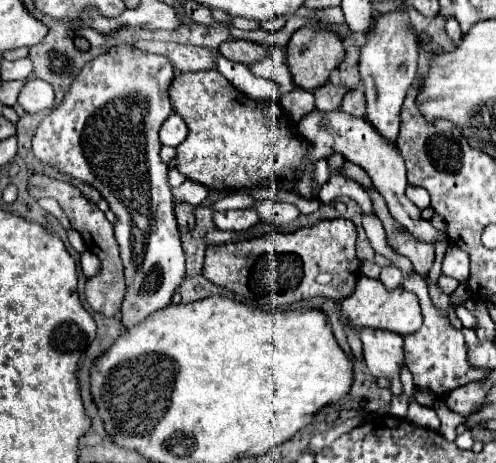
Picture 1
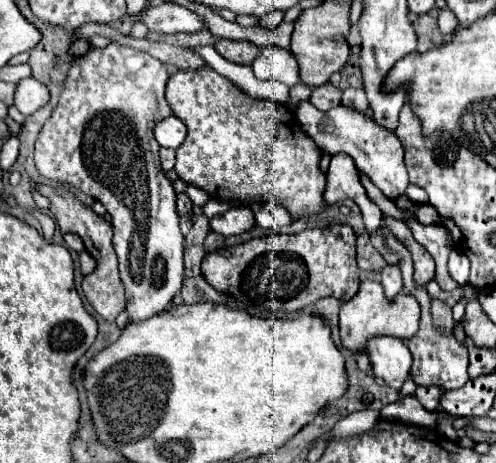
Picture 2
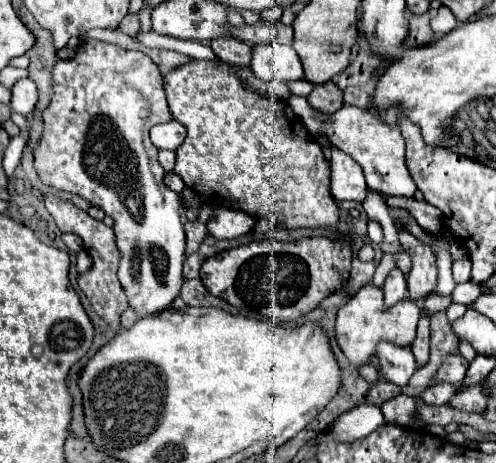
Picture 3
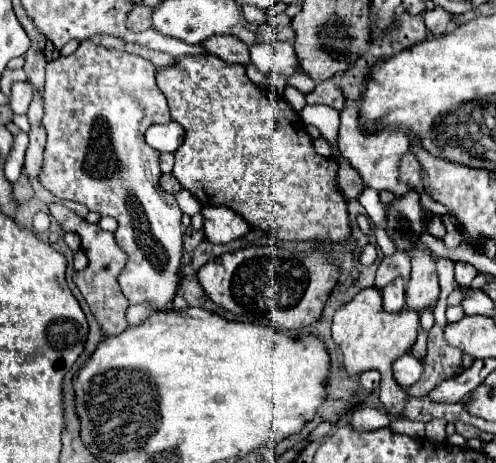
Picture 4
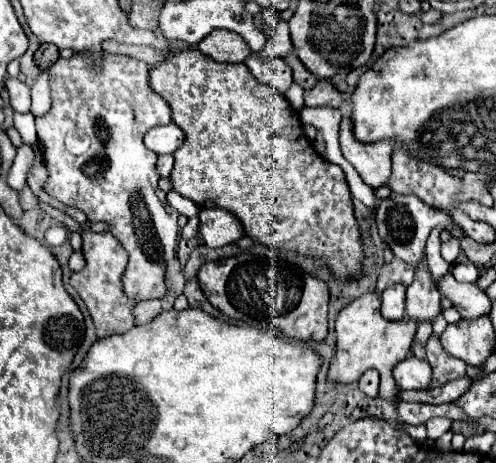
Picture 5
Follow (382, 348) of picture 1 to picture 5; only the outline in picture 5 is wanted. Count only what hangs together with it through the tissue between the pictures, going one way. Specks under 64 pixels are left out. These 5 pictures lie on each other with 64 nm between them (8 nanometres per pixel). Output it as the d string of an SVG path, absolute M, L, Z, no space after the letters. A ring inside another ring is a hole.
M410 356L394 366L394 378L402 390L422 390L430 384L432 368L426 360Z

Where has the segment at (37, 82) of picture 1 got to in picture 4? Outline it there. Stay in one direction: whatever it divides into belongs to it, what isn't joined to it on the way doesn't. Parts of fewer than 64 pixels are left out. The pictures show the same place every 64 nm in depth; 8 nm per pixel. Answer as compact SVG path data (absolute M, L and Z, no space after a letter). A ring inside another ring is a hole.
M24 80L24 82L14 82L12 84L12 96L10 96L10 108L14 114L26 114L28 106L34 98L34 86Z

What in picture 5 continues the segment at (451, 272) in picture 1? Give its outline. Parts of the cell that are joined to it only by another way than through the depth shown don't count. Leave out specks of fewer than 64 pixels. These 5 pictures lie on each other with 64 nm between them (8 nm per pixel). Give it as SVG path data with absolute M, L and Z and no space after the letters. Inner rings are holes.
M462 256L462 258L458 258L452 274L454 274L454 278L456 278L458 282L476 282L478 276L480 276L480 270L476 268L474 262L470 262L468 258Z

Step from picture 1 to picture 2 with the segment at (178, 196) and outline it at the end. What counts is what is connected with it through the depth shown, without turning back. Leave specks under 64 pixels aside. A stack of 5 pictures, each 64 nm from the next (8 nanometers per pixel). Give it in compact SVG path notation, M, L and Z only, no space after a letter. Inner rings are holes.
M188 184L186 186L186 190L184 190L186 194L188 194L188 198L196 204L196 206L204 206L206 202L208 202L208 194L202 190L202 188L198 188L198 186L192 186L192 184Z

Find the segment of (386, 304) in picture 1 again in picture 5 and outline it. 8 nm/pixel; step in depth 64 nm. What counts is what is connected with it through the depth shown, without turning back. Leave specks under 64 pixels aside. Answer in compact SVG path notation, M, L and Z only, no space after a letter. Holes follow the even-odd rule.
M376 292L362 294L344 306L334 322L336 330L336 352L332 366L330 366L330 382L332 384L352 384L356 382L368 368L376 368L380 372L380 398L388 400L390 404L398 402L400 388L392 376L392 368L408 356L416 334L416 320L402 318L402 320L384 320L380 314L380 296Z

